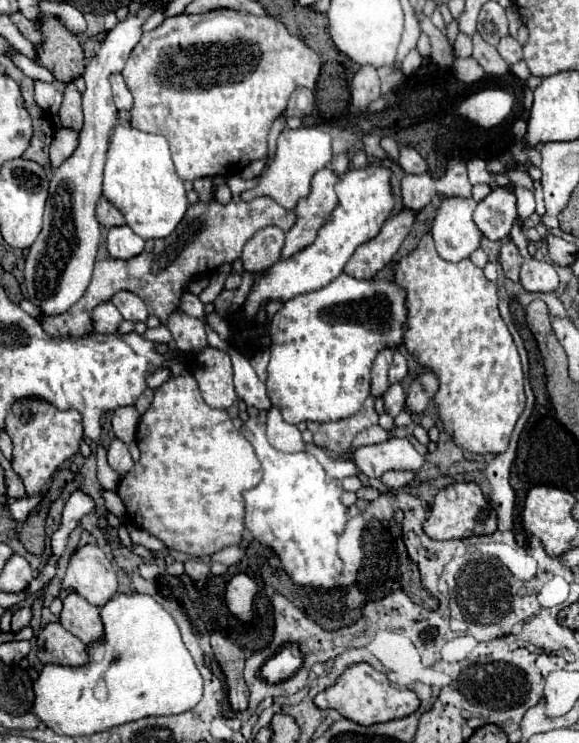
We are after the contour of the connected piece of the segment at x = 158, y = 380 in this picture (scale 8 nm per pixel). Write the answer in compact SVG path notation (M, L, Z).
M163 365L161 369L155 369L153 373L149 373L149 377L147 377L147 387L149 387L149 389L157 389L157 387L163 385L169 377L171 377L171 369L169 369L167 365Z

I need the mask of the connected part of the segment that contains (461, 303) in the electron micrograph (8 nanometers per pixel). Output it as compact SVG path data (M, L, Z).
M423 235L417 249L395 265L395 283L407 289L409 319L405 347L411 355L417 355L419 365L439 377L439 389L433 399L445 431L451 435L455 445L465 451L477 455L505 453L513 427L525 409L525 389L517 347L497 309L497 285L489 283L483 269L475 267L469 259L459 263L443 261L435 251L431 235Z

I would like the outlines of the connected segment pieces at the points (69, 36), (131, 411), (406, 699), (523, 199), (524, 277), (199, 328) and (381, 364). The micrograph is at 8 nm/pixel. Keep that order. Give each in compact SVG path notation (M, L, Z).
M43 15L39 27L45 35L45 43L37 49L37 63L47 67L57 81L69 83L85 73L85 53L79 37L67 31L67 27L55 15Z
M119 407L111 415L111 425L113 425L115 437L119 437L125 443L135 441L137 423L139 423L139 413L135 411L135 407Z
M367 663L351 665L333 687L321 691L315 697L315 705L319 709L337 709L343 717L359 723L359 725L375 725L393 719L401 719L419 709L419 697L409 689L397 689L389 683L387 675L375 671Z
M515 187L515 195L517 195L517 211L519 211L519 217L521 219L529 217L535 211L533 191L531 189L525 189L525 187Z
M527 255L521 267L521 285L531 293L551 293L559 287L559 277L549 261L537 261Z
M175 311L165 327L171 331L177 351L181 353L201 353L207 347L205 325L197 323L197 319L185 315L183 311Z
M383 349L373 363L373 369L371 369L371 395L373 397L381 397L391 385L387 377L391 359L393 359L393 349Z

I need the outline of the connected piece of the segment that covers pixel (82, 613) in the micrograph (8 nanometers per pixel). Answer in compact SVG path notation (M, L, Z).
M73 591L65 597L59 619L61 619L61 625L67 631L71 631L75 637L79 637L85 645L91 645L93 641L101 641L101 637L105 635L99 609L87 603L81 595Z

